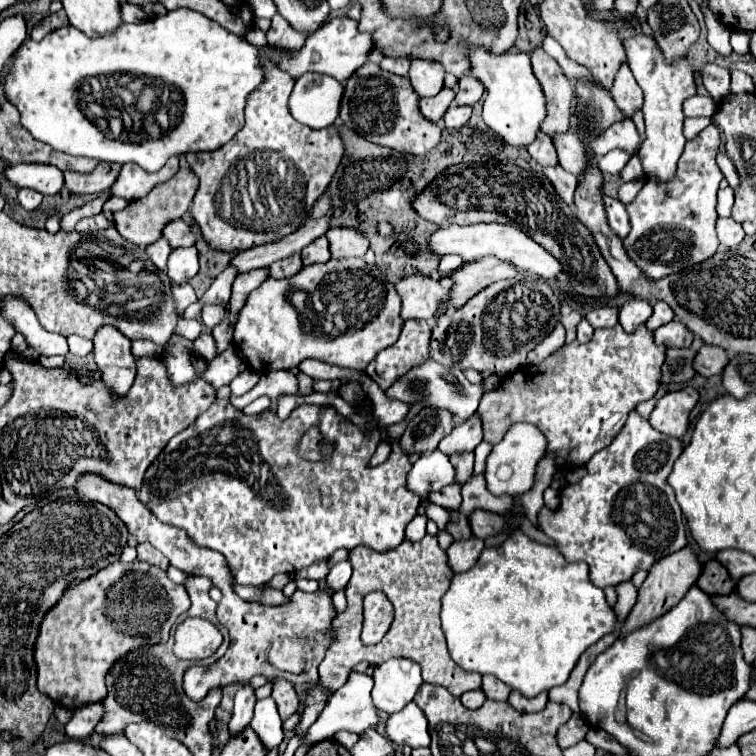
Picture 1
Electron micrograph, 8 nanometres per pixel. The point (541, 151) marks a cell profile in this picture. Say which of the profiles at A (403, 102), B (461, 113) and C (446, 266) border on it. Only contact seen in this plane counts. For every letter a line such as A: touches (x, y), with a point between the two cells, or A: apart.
A: apart
B: apart
C: apart

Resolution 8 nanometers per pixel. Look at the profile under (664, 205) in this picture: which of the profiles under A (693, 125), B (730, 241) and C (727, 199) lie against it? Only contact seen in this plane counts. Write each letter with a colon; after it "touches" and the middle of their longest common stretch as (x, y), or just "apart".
A: touches (699, 133)
B: touches (716, 231)
C: touches (716, 203)

